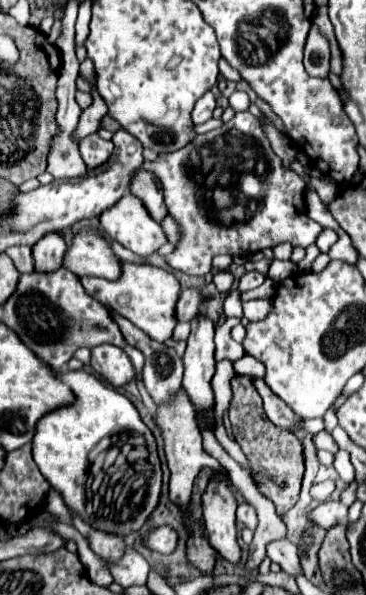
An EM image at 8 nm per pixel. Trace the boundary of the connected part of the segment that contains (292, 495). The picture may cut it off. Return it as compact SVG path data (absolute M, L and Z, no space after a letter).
M234 376L230 384L232 384L232 400L230 400L228 418L230 418L232 430L234 430L234 440L240 444L242 452L248 456L250 462L264 462L264 460L270 462L270 464L250 464L250 466L258 466L264 470L264 472L254 472L256 486L260 488L260 492L264 496L268 496L274 502L276 512L284 514L284 510L292 508L298 500L300 482L302 482L302 474L304 474L304 462L300 462L302 446L294 434L276 428L266 418L266 414L262 410L262 398L254 390L250 376Z

